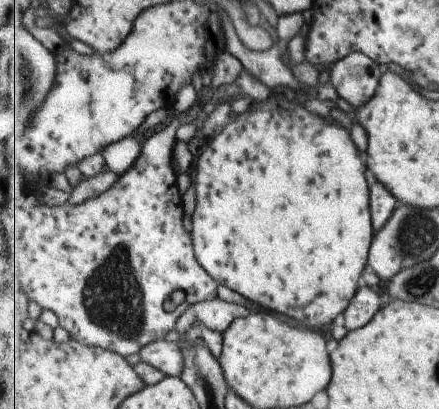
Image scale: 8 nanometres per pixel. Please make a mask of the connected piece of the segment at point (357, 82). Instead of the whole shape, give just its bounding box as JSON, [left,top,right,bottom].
[330,52,383,109]

